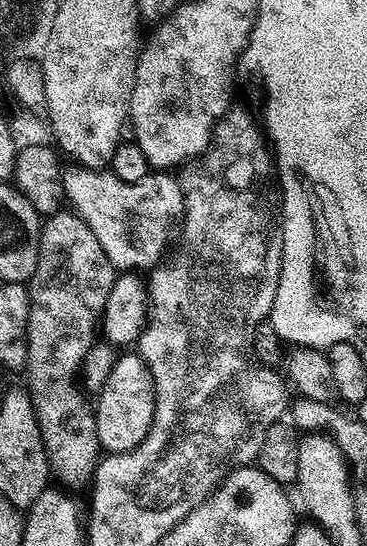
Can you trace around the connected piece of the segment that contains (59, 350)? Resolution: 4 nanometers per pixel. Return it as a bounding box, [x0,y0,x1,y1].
[25,209,115,487]

